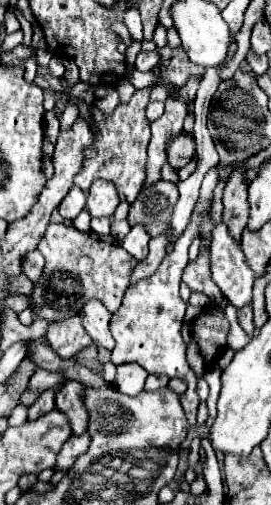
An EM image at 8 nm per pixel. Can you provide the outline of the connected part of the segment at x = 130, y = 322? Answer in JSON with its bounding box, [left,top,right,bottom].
[110,169,218,427]

